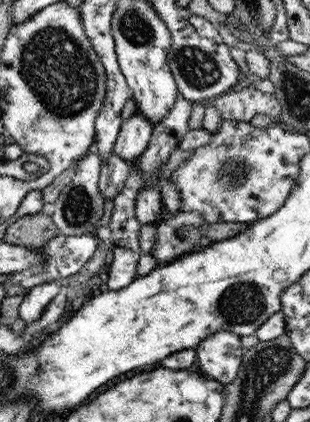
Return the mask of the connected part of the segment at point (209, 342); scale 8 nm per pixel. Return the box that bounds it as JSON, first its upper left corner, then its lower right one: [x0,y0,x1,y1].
[195,331,243,384]

